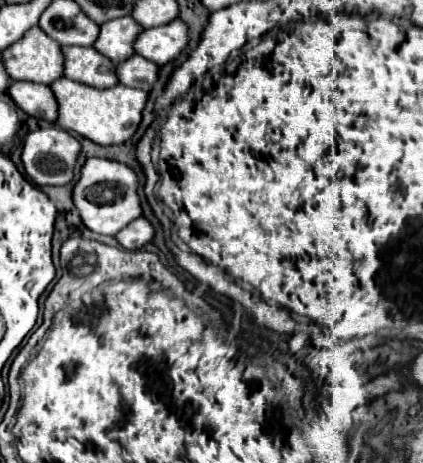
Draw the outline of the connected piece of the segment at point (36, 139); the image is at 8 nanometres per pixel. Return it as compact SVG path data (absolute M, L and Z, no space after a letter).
M56 126L52 128L40 128L30 132L24 138L24 146L22 146L22 164L26 174L30 176L30 180L36 186L60 186L60 184L68 184L74 176L74 164L76 158L80 154L80 144L76 138L72 138L68 132L64 130L56 130Z

